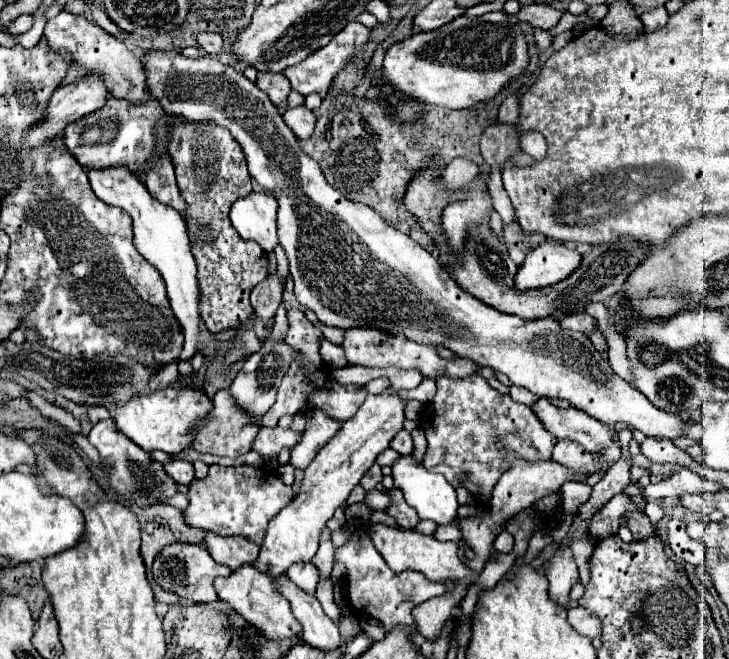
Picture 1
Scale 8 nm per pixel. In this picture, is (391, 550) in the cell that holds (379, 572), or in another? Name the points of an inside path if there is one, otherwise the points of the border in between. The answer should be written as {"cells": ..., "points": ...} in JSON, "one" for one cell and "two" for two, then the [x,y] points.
{"cells":"two","points":[[368,536],[372,539],[372,544],[374,544],[376,550],[394,572],[400,573],[412,570]]}

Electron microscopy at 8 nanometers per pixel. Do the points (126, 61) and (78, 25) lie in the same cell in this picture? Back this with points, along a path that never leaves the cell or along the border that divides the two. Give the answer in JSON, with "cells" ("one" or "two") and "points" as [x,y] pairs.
{"cells":"one","points":[[106,49],[103,40]]}

